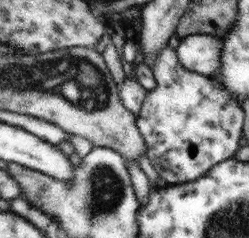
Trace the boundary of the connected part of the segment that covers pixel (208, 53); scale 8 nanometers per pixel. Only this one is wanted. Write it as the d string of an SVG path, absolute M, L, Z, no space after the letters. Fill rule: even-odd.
M186 35L178 39L177 60L184 69L212 77L220 70L222 40L211 35Z

